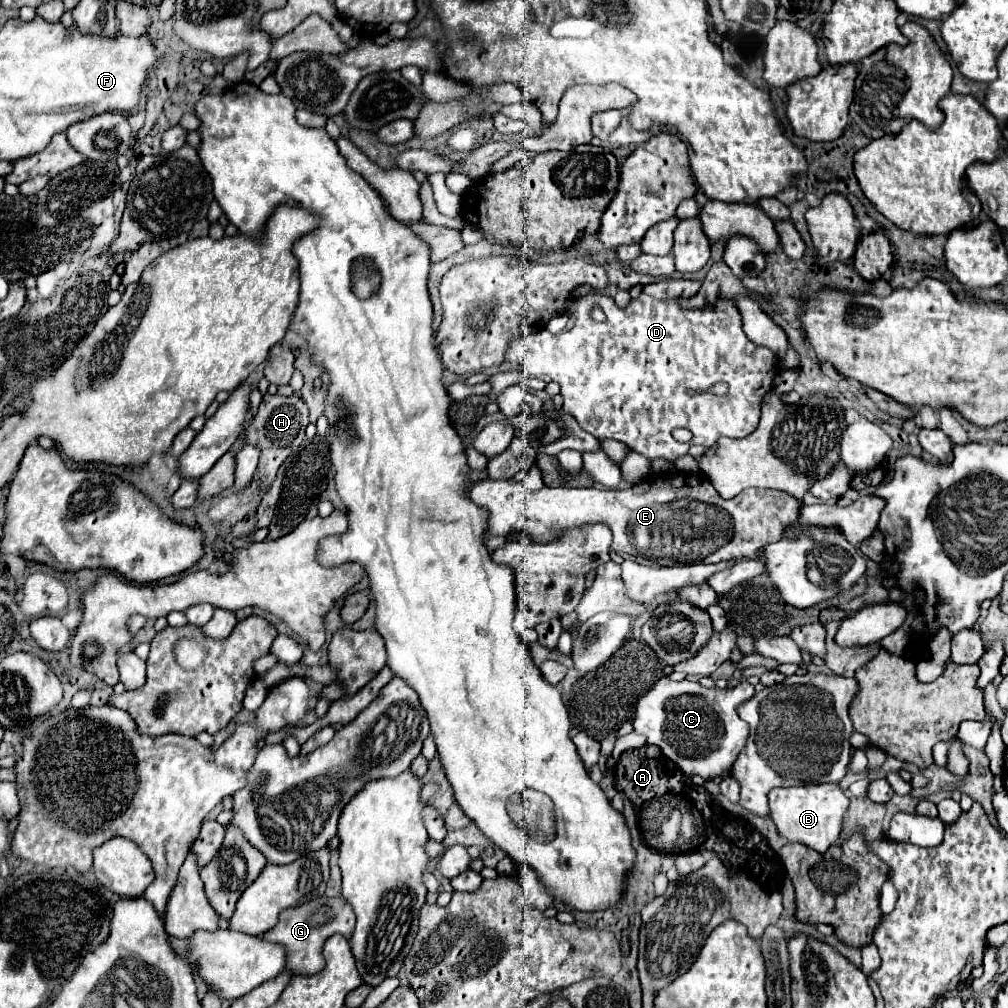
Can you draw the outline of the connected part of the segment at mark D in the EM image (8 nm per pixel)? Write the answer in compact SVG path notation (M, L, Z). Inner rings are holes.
M589 293L581 299L575 299L573 301L573 307L571 307L571 313L575 315L575 325L567 331L567 333L561 333L561 335L551 335L547 329L543 331L537 331L537 333L531 333L531 335L521 335L521 353L519 353L519 366L521 369L529 369L530 377L543 377L549 376L553 381L557 381L561 385L561 395L563 395L563 411L571 417L577 419L577 423L591 435L599 437L599 439L615 439L615 441L621 441L625 443L627 447L631 447L633 451L645 455L647 459L677 459L681 455L687 453L689 449L689 443L679 443L677 439L673 439L671 431L677 429L677 427L685 427L693 433L693 439L691 443L697 443L697 445L703 445L703 447L711 447L713 443L717 443L719 437L737 437L737 439L743 439L747 435L751 435L757 425L759 425L759 413L761 413L761 399L763 395L767 393L767 387L771 389L771 381L773 381L773 375L777 371L777 357L773 355L773 351L769 351L767 347L759 347L755 345L753 341L747 339L747 335L743 333L741 329L741 315L737 311L737 307L725 299L725 301L717 301L715 307L701 307L701 309L681 309L677 305L675 299L671 301L657 301L645 293L641 293L635 301L631 301L627 307L619 309L615 305L613 299L609 297L603 297L603 295L597 295L597 293ZM595 303L603 309L605 313L605 321L603 323L597 323L595 319L591 319L591 309L595 307ZM715 383L727 383L727 393L725 395L717 395L711 391L711 387ZM689 389L699 389L697 395L687 395Z

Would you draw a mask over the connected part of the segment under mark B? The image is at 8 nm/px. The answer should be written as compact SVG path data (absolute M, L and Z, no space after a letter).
M835 783L825 785L803 785L789 789L769 791L769 815L777 827L777 833L789 843L803 843L817 853L825 853L831 845L839 843L843 815L849 807L849 799L843 789Z

